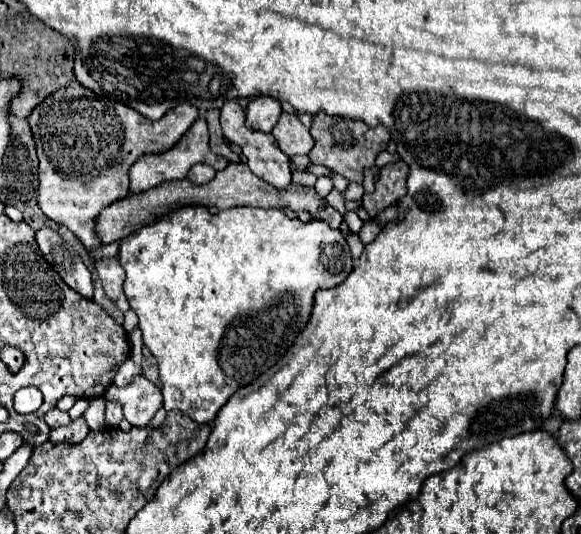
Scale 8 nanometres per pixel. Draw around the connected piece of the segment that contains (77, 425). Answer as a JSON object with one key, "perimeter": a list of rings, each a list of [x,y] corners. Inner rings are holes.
{"perimeter":[[[78,418],[74,422],[70,422],[68,426],[58,426],[58,428],[52,428],[50,432],[50,442],[54,444],[60,444],[60,442],[70,442],[70,444],[78,444],[82,442],[86,436],[88,436],[90,428],[86,424],[84,418]]]}

